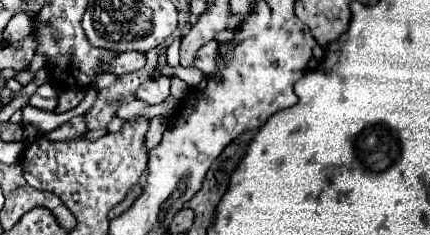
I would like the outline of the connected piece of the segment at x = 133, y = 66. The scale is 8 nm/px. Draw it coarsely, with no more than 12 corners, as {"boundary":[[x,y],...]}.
{"boundary":[[117,54],[103,62],[105,72],[115,76],[135,72],[145,66],[145,54]]}

